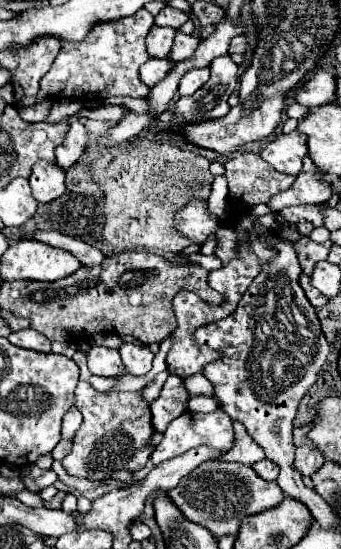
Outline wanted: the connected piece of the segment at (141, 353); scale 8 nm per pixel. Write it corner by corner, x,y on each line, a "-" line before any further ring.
126,342
126,344
120,346
120,356
124,360
126,370
136,374
136,376
148,374
152,370
152,358
154,358
154,354
150,352
148,346

